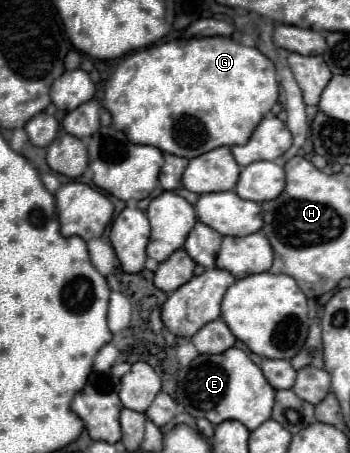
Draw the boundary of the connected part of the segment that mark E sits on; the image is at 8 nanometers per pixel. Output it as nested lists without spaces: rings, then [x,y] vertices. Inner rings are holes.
[[[227,349],[219,355],[199,355],[191,365],[179,369],[177,399],[193,417],[205,417],[219,425],[221,421],[241,421],[249,431],[271,419],[275,389],[265,381],[259,365],[243,349]]]

